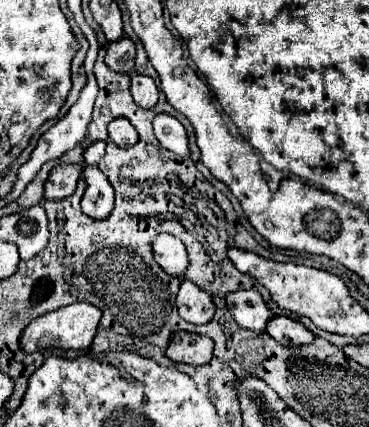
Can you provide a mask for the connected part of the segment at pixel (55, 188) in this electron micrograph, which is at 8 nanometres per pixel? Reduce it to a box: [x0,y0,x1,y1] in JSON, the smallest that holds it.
[44,164,84,200]

